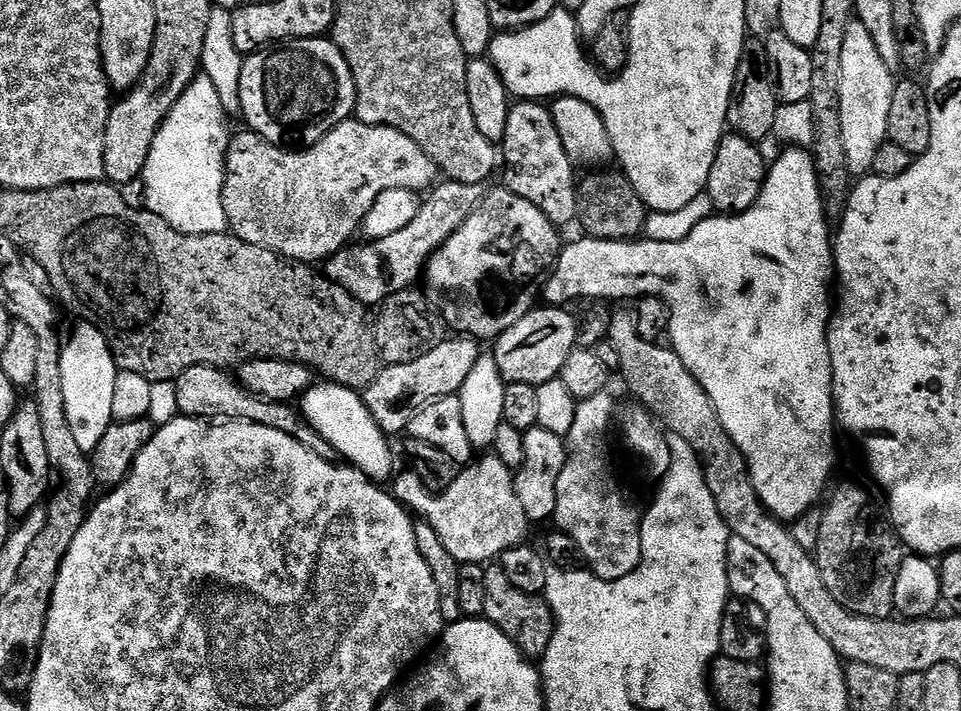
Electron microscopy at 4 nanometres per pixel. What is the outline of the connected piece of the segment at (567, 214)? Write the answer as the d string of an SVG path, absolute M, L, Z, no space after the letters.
M520 100L509 107L502 145L502 172L503 168L506 187L518 194L518 198L534 202L534 206L538 206L552 224L563 226L577 219L577 169L566 154L551 107L534 100Z

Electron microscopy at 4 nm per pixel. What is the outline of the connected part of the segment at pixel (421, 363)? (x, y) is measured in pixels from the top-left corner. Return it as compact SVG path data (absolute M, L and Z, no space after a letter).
M445 338L441 344L434 346L434 350L430 350L430 354L414 358L414 362L381 367L378 378L374 378L374 382L370 382L370 386L363 389L364 405L385 434L403 433L418 409L429 404L431 400L459 393L466 378L470 378L474 362L478 362L481 354L481 345L471 338Z

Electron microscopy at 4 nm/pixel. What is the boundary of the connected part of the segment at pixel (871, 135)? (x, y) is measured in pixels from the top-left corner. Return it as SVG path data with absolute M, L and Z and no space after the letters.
M853 19L842 45L840 79L842 143L846 145L846 166L853 177L864 178L871 173L878 150L888 140L890 98L894 98L897 83L897 77L878 55L866 26L862 26L860 20Z

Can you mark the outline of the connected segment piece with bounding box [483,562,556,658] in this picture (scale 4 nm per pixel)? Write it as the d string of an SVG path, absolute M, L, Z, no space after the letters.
M499 562L489 563L484 573L486 574L486 606L483 619L498 626L498 630L502 630L502 634L506 634L506 638L510 638L510 642L514 642L514 646L518 646L518 650L525 656L543 657L550 646L550 638L556 632L556 618L552 615L552 607L549 606L548 601L540 596L531 596L518 590L518 586L514 586L514 582L506 578L506 570L502 570Z

